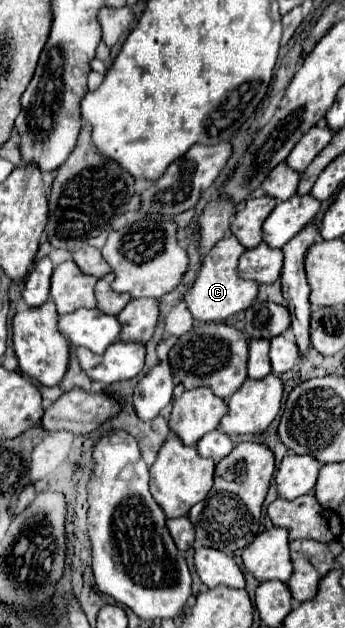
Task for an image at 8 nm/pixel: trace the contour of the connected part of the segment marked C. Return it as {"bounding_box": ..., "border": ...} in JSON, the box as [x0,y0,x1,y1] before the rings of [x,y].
{"bounding_box":[185,236,259,322],"border":[[[235,236],[219,240],[213,250],[203,258],[201,272],[197,280],[193,282],[191,290],[185,294],[185,304],[191,310],[193,318],[199,322],[223,322],[225,318],[247,310],[253,300],[257,298],[257,288],[259,284],[251,280],[243,280],[237,276],[237,260],[245,252],[245,248],[239,244]]]}

